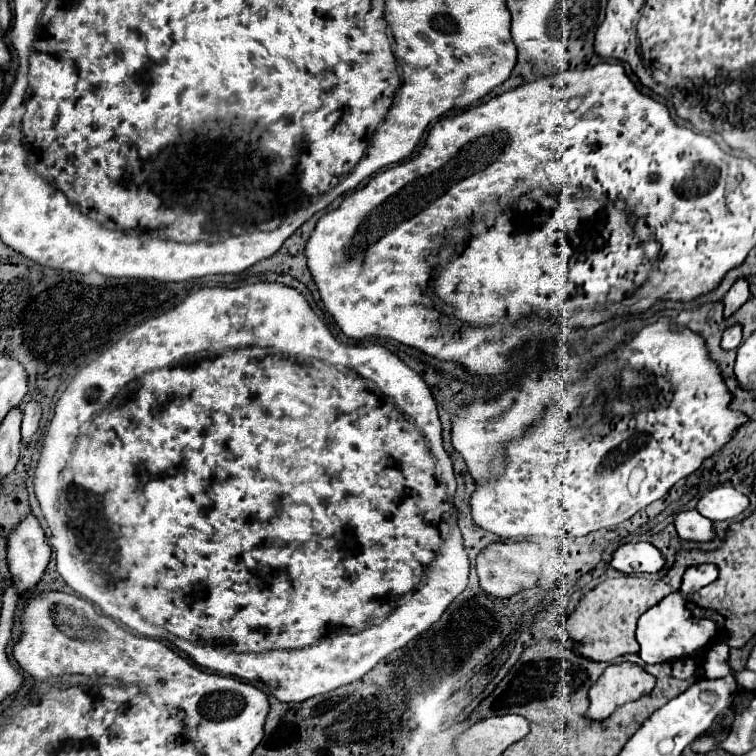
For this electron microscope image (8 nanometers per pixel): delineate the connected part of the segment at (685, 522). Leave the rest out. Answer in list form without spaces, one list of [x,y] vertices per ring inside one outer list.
[[[697,509],[679,513],[675,517],[675,527],[677,527],[679,537],[687,541],[709,541],[715,537],[713,523],[705,519],[703,515],[699,515]]]

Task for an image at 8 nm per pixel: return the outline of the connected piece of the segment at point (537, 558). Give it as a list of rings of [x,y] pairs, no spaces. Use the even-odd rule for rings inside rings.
[[[499,541],[489,547],[485,547],[477,555],[477,575],[479,575],[479,585],[485,593],[493,597],[511,597],[523,589],[529,589],[537,583],[539,573],[541,573],[541,561],[543,561],[543,551],[539,545],[533,543],[511,543],[511,541]]]

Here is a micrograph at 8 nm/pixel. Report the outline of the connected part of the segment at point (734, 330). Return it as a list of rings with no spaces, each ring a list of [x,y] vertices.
[[[735,323],[731,329],[725,329],[725,333],[723,333],[723,341],[721,341],[721,347],[729,351],[729,349],[739,347],[739,343],[741,343],[741,325]]]

